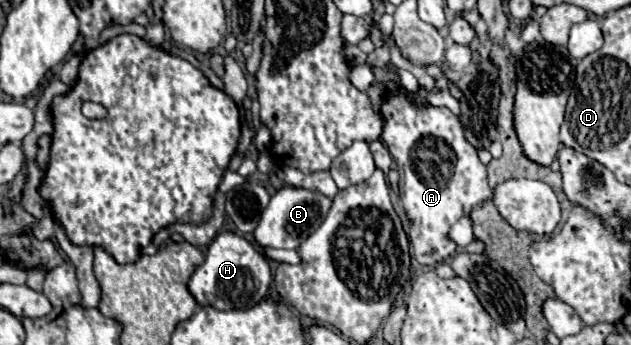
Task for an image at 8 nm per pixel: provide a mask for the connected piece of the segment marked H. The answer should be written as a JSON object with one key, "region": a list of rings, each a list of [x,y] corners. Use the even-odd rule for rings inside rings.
{"region":[[[220,233],[206,251],[206,261],[196,267],[188,281],[188,291],[200,307],[216,307],[218,311],[246,311],[264,301],[268,287],[272,283],[272,273],[268,259],[262,251],[250,245],[236,233]]]}

